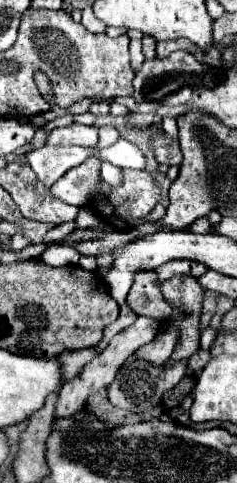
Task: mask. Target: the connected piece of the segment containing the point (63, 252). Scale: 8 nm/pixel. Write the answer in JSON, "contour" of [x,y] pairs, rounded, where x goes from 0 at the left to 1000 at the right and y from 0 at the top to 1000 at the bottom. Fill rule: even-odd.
{"contour":[[[219,505],[173,528],[173,538],[232,553],[270,549],[325,549],[342,524],[300,507]]]}

